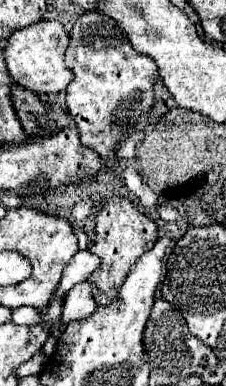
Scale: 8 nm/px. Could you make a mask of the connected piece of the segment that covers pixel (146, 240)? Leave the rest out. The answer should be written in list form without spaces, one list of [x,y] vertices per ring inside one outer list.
[[[113,197],[111,201],[103,205],[103,209],[97,213],[95,231],[97,231],[97,241],[95,245],[89,247],[89,251],[93,251],[101,259],[101,265],[97,267],[97,271],[91,273],[87,281],[93,283],[97,289],[97,295],[95,295],[97,305],[109,305],[113,299],[117,299],[117,291],[121,283],[125,281],[125,275],[129,273],[133,263],[145,251],[153,249],[159,235],[157,235],[157,225],[151,219],[147,219],[137,209],[137,205],[129,203],[129,199],[123,199],[123,197]]]

